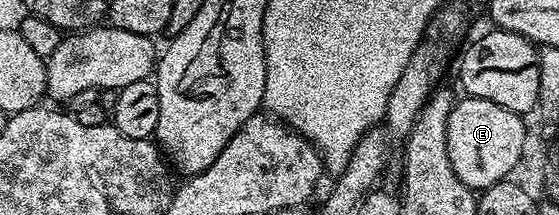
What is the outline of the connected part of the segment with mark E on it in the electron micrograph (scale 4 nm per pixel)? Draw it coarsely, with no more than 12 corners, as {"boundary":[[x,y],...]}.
{"boundary":[[460,97],[446,149],[473,192],[520,163],[525,120],[494,101]]}

